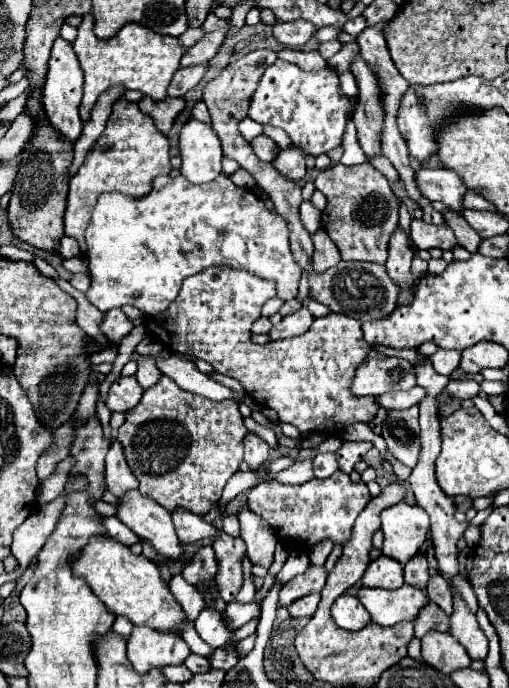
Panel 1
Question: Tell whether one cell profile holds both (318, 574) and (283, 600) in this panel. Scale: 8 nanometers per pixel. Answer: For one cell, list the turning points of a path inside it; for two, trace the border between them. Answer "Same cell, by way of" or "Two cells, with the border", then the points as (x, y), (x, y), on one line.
Same cell, by way of (307, 580)

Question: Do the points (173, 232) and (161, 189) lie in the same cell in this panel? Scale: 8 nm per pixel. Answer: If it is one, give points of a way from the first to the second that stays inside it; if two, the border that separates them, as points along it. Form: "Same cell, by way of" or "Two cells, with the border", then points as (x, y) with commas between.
Same cell, by way of (173, 211)

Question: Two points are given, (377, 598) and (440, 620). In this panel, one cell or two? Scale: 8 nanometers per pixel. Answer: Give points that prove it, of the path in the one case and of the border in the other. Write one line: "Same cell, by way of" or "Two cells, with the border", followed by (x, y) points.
Two cells, with the border (413, 622), (415, 622), (415, 618), (416, 615), (419, 614), (419, 610), (421, 610), (429, 600)

